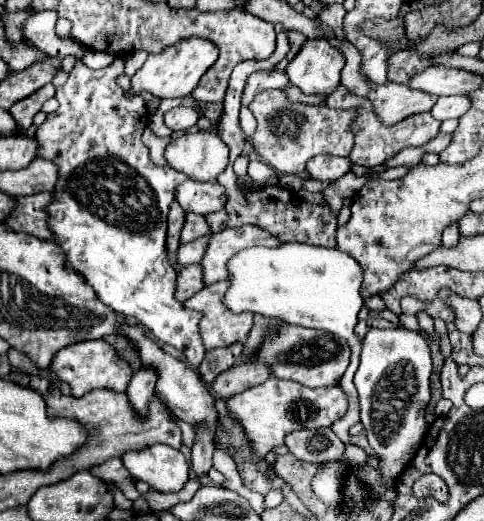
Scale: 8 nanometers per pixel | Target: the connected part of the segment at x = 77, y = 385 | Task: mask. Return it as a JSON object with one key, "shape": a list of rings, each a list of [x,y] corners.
{"shape":[[[86,340],[82,344],[72,344],[68,348],[62,348],[50,366],[50,370],[72,388],[72,396],[80,398],[90,390],[96,388],[112,388],[116,392],[124,392],[128,388],[128,380],[132,378],[130,364],[116,354],[114,348],[110,348],[106,340]]]}

